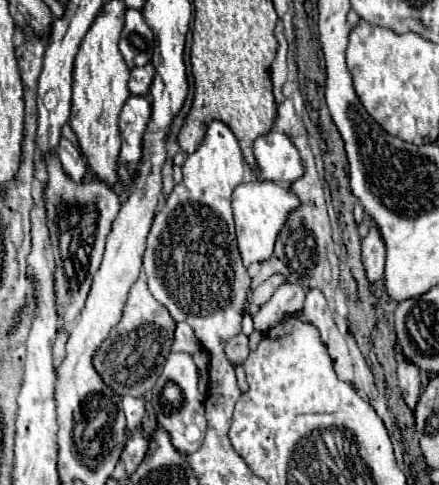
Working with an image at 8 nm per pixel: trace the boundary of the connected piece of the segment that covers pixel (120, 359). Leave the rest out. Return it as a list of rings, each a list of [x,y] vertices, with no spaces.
[[[143,278],[137,280],[125,302],[121,322],[113,328],[109,340],[101,344],[97,356],[93,356],[93,366],[97,368],[97,374],[119,396],[145,396],[153,390],[157,376],[161,376],[161,364],[165,362],[171,350],[173,330],[175,320],[169,316],[167,308],[151,296],[151,292],[147,290],[147,282]]]

